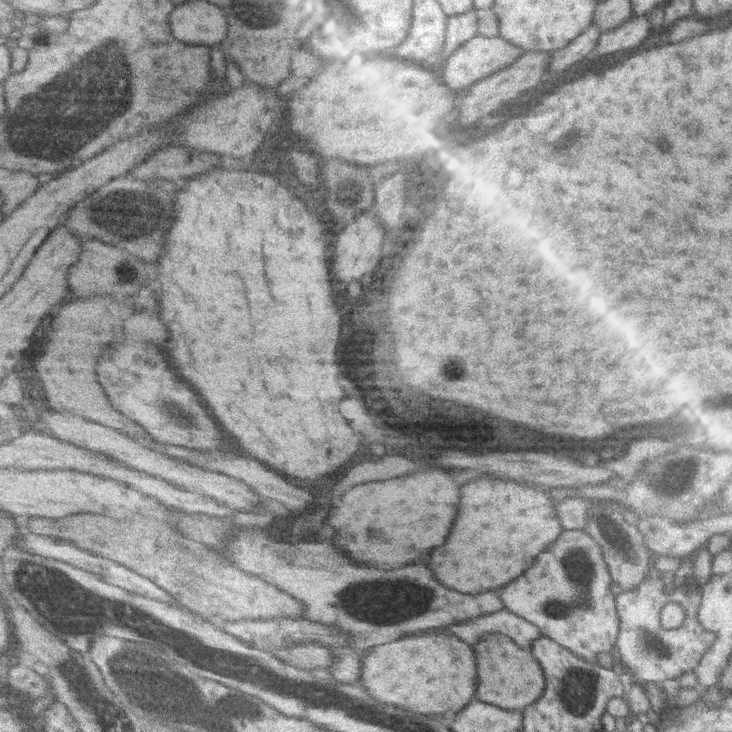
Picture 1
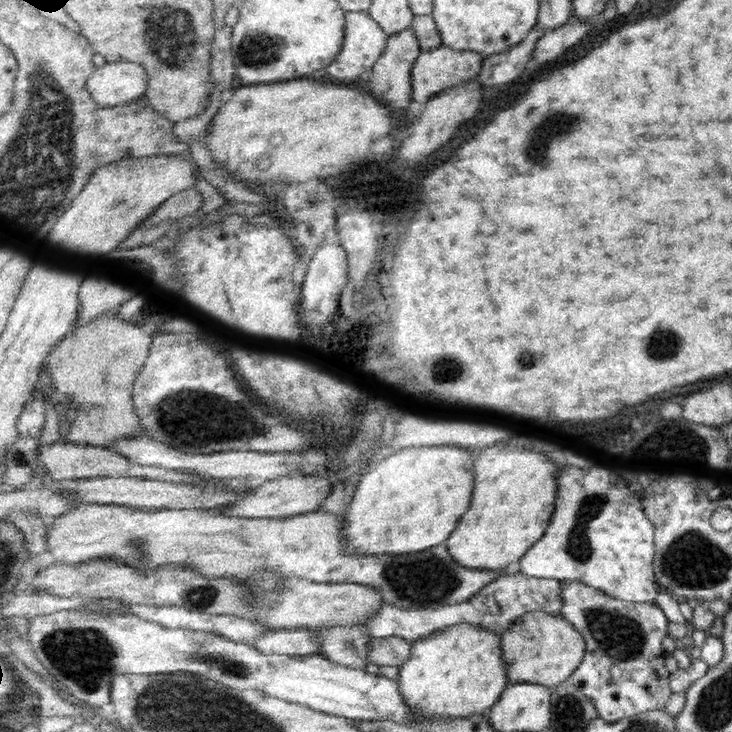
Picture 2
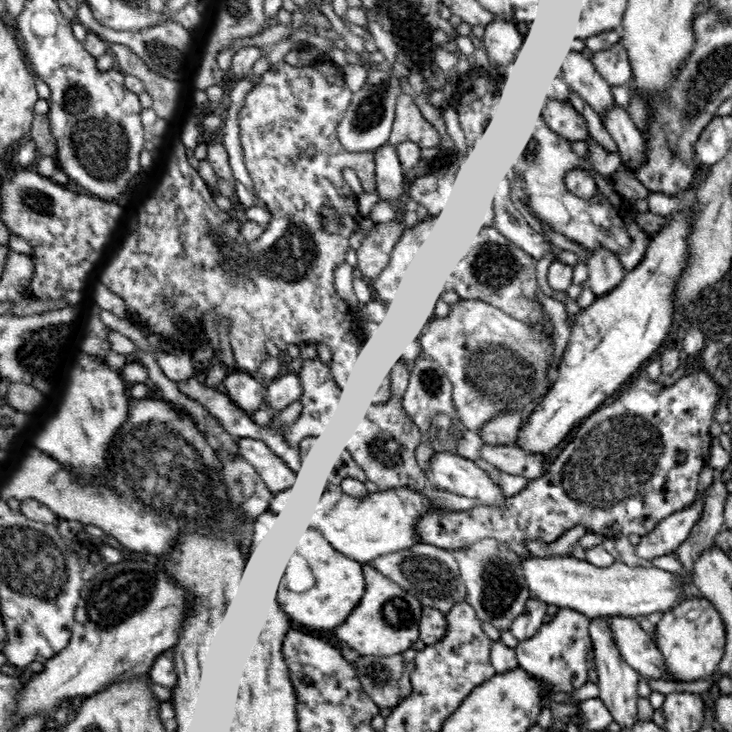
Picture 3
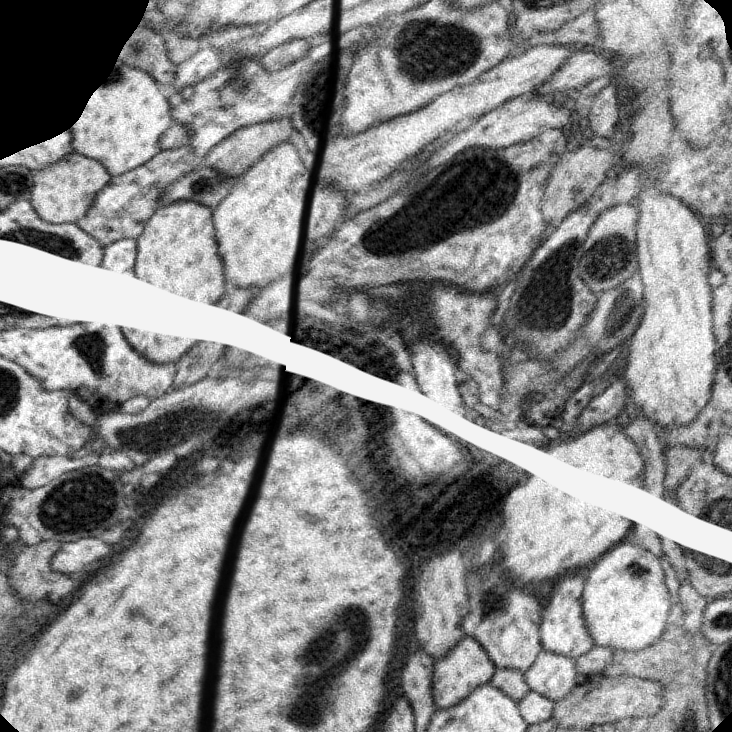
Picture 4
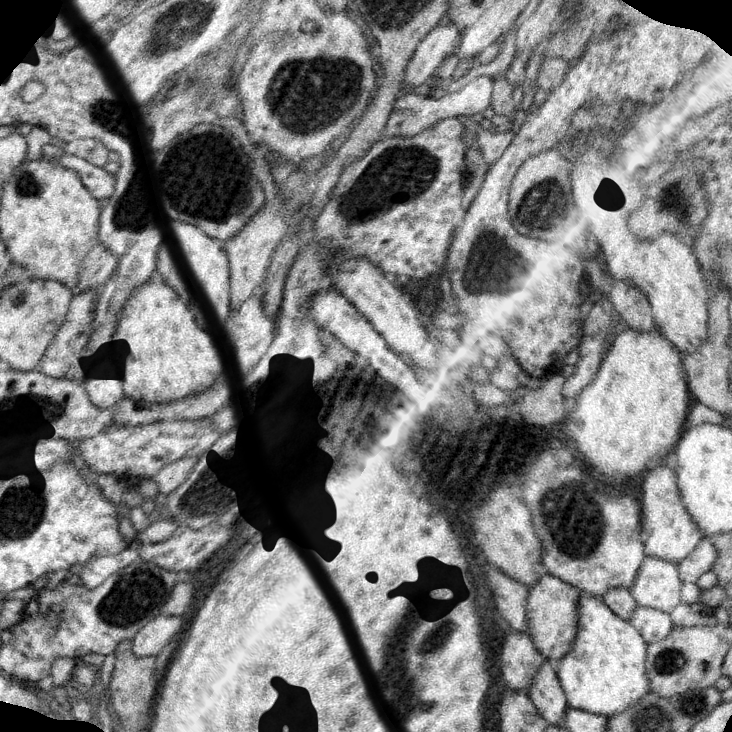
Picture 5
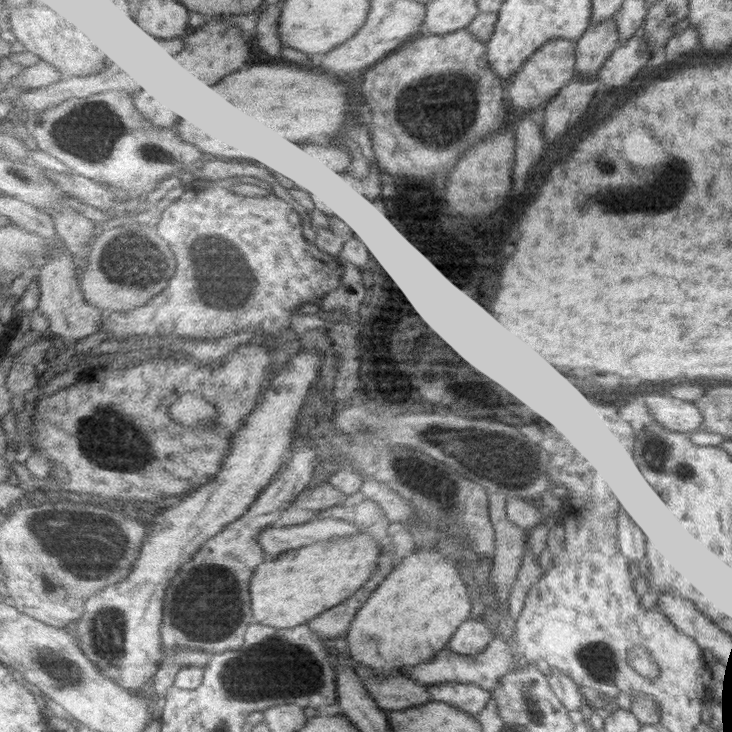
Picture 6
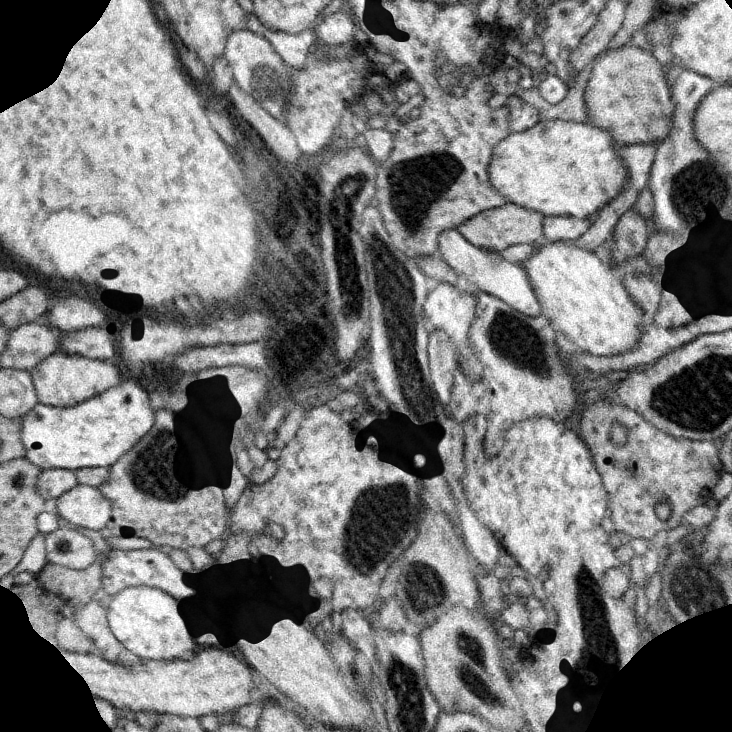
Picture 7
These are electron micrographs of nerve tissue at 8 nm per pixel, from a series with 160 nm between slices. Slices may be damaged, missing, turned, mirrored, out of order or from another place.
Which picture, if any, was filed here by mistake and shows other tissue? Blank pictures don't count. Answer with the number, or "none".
3

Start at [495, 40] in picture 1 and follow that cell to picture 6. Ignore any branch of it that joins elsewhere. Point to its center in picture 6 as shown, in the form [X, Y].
[553, 66]

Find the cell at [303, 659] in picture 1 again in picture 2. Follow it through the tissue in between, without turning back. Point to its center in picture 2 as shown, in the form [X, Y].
[394, 652]

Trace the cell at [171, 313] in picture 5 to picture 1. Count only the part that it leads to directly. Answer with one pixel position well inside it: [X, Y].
[505, 523]

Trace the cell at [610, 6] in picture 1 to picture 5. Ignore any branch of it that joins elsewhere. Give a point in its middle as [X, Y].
[547, 698]

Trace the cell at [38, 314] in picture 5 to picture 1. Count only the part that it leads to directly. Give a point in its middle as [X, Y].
[508, 674]

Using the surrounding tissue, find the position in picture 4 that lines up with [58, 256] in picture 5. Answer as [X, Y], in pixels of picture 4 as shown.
[113, 135]

